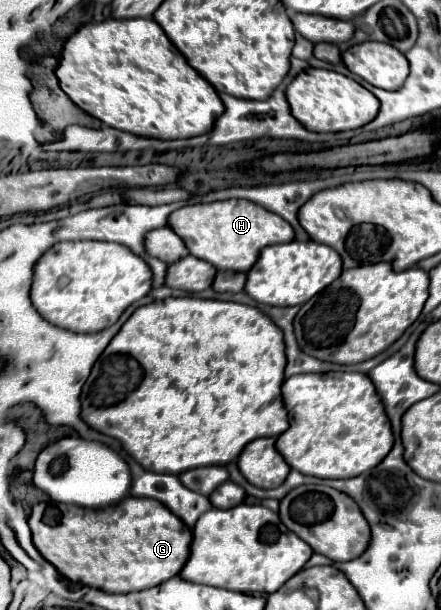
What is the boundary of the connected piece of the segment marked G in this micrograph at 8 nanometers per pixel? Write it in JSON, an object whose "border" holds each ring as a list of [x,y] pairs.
{"border":[[[127,496],[125,502],[109,506],[105,510],[85,510],[81,506],[39,502],[33,506],[29,526],[33,532],[35,548],[65,578],[69,578],[71,582],[79,582],[115,594],[151,588],[157,586],[159,582],[165,582],[167,578],[177,576],[189,558],[189,544],[193,538],[191,530],[175,514],[171,514],[167,506],[161,506],[161,502],[151,498],[133,498],[133,496]]]}

